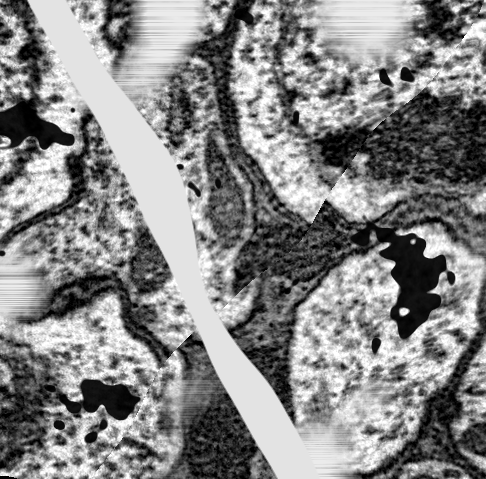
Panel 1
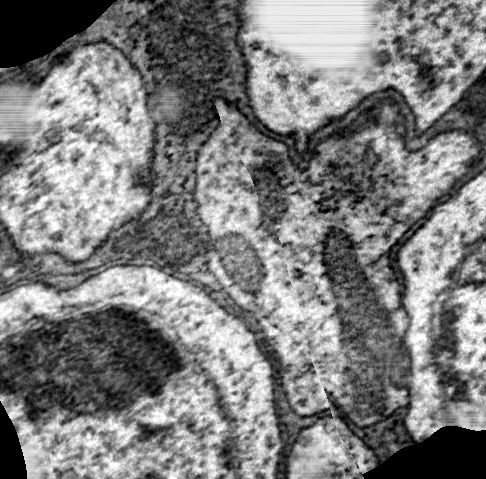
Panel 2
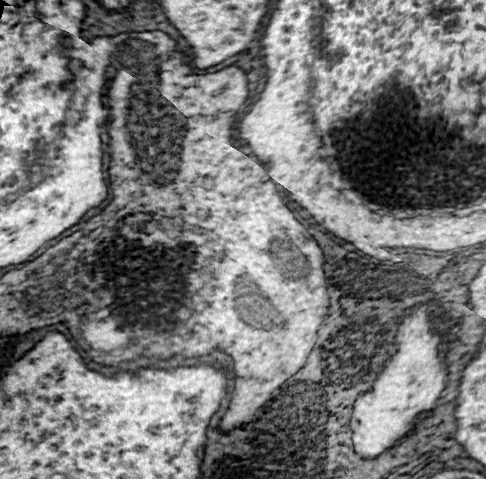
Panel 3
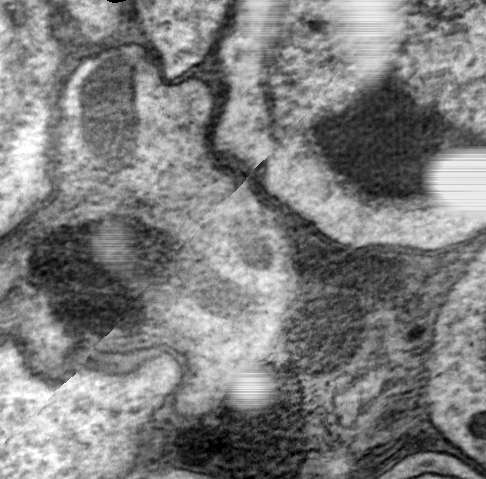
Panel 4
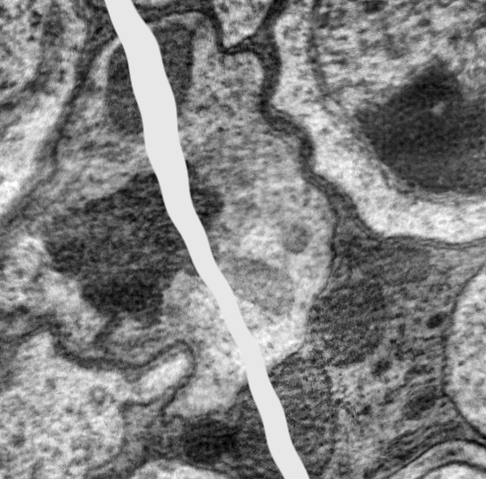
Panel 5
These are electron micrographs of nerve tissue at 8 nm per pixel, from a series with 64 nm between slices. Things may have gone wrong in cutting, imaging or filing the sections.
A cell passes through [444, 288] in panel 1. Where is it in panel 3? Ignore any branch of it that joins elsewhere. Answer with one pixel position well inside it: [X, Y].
[413, 381]

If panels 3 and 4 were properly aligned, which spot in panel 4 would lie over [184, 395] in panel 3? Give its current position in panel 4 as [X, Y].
[145, 373]

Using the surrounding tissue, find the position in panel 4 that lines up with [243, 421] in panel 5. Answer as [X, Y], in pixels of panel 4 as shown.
[234, 424]

